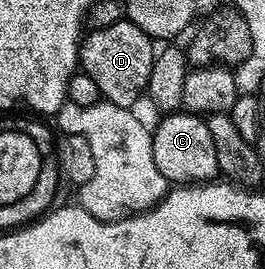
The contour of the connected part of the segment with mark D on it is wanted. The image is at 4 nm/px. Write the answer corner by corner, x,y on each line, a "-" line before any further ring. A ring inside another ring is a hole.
128,19
112,26
95,28
85,33
80,45
80,68
104,97
105,103
133,109
134,103
146,92
146,83
152,74
152,62
156,55
155,41

